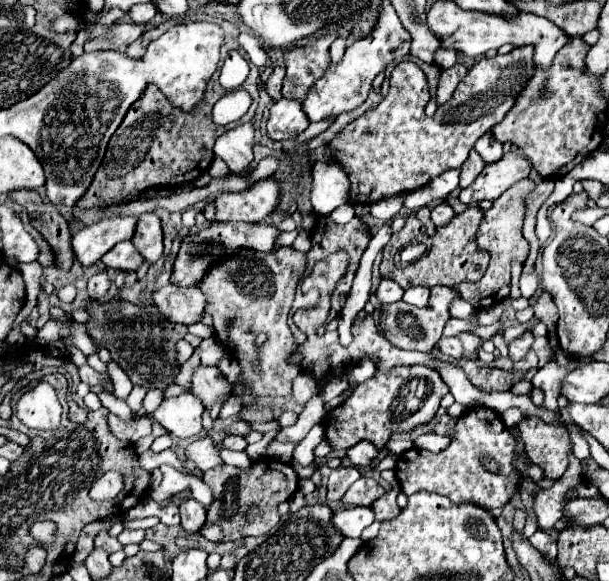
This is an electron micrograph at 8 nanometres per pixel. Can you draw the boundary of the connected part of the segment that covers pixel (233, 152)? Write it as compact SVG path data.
M248 122L237 125L217 138L215 148L213 148L215 156L225 160L231 174L243 174L251 170L253 146L255 146L253 132L255 132L253 124Z

